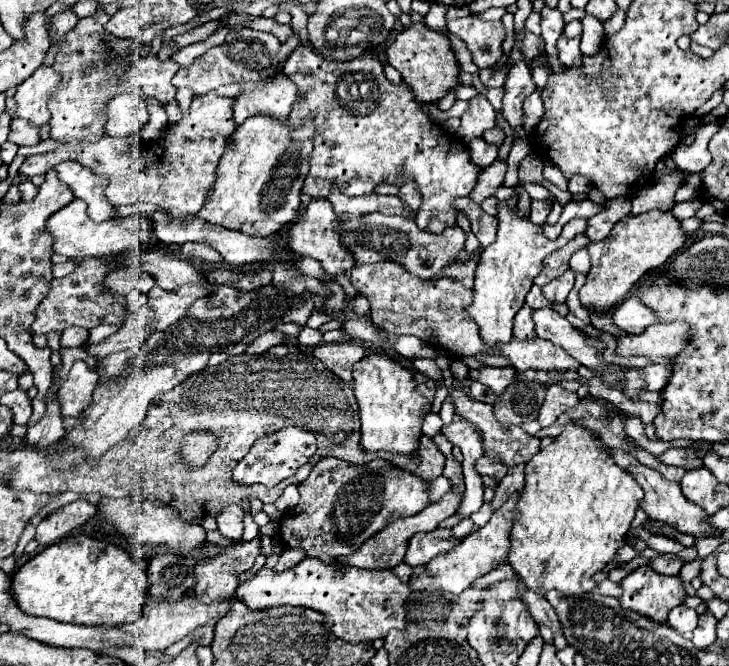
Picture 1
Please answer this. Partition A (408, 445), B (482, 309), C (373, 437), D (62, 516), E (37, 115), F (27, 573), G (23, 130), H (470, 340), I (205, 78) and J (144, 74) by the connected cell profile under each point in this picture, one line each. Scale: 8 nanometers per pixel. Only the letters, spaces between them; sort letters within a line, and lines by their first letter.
A C
B
D
E
F
G
H
I
J

